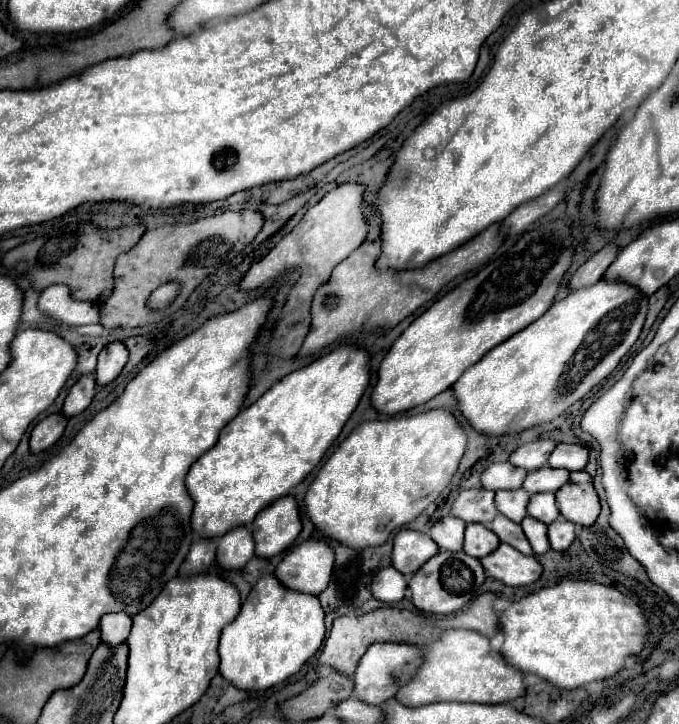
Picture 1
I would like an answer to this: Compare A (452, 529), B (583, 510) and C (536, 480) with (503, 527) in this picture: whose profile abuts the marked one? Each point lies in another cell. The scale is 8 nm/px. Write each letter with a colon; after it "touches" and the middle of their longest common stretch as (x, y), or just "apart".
A: apart
B: apart
C: apart

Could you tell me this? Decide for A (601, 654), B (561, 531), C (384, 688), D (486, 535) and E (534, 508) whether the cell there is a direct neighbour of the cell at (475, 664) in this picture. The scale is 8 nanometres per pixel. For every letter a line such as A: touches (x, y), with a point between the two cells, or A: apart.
A: touches (510, 664)
B: apart
C: touches (415, 672)
D: apart
E: apart

